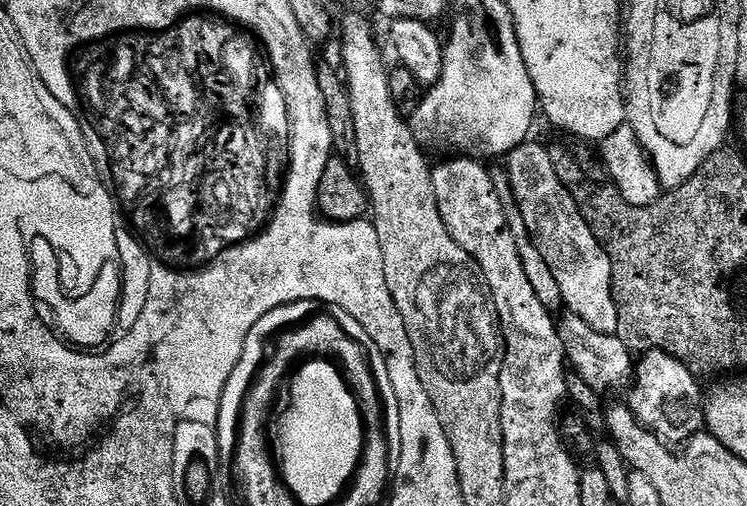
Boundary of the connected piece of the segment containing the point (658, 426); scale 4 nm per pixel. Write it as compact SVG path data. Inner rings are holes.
M648 350L639 357L634 368L630 407L641 425L655 434L665 445L684 446L706 424L704 418L706 396L703 391L700 393L700 384L701 381L697 376L670 353Z

